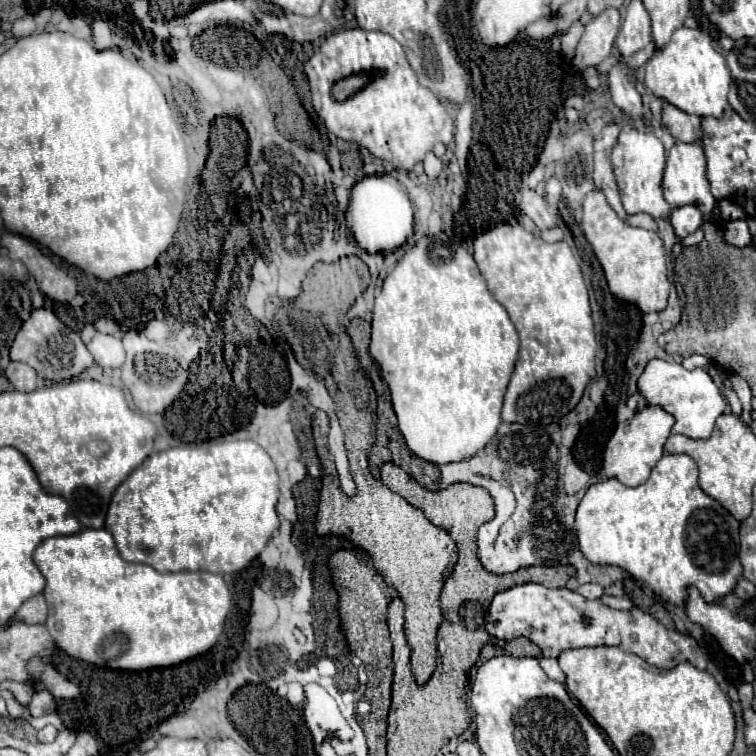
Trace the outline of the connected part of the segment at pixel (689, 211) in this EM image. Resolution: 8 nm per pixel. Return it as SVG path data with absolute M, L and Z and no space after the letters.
M682 206L670 214L670 224L672 224L676 236L684 238L698 230L698 226L702 224L702 214L696 206Z

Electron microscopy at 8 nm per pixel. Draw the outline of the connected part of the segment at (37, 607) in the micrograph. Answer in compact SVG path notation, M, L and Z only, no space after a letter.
M36 594L32 598L28 598L20 610L16 612L16 620L18 622L26 622L26 624L44 624L46 622L46 616L48 616L48 606L46 606L46 600L42 594Z

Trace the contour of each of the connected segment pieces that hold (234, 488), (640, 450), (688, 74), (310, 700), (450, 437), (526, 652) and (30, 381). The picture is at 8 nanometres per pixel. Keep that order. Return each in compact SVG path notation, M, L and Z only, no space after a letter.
M234 440L212 448L170 448L148 456L114 492L106 530L114 536L120 556L128 562L150 564L158 572L206 570L232 574L246 568L280 526L276 514L278 474L272 458L256 442Z
M648 406L642 412L636 412L636 416L630 420L628 430L624 432L624 426L620 424L612 438L606 444L604 450L604 472L608 478L616 478L626 486L640 486L648 480L650 470L656 466L656 462L664 454L664 442L670 436L674 424L674 416L670 416L660 406Z
M678 28L672 34L668 46L656 50L654 56L648 60L644 84L656 96L688 114L720 118L720 114L728 108L726 98L732 78L726 68L724 56L715 45L715 40L701 28Z
M318 684L304 686L302 714L304 714L308 730L312 732L314 744L328 740L330 734L338 734L340 740L350 740L354 736L352 728L342 718L336 702Z
M444 232L436 234L436 236L422 236L404 256L402 260L396 264L396 268L386 276L384 284L382 284L382 290L380 294L376 296L376 302L374 302L374 318L372 318L372 340L370 340L370 354L372 358L380 364L380 372L382 372L382 378L388 382L390 386L390 394L392 394L392 404L394 404L394 412L398 416L398 428L408 444L408 448L432 462L432 464L448 464L448 462L458 462L458 460L464 460L464 458L470 458L474 456L478 450L482 450L496 434L502 418L500 418L500 410L502 410L502 398L506 394L506 386L510 382L510 376L514 372L514 364L516 364L516 358L518 358L518 346L520 346L520 340L518 340L518 332L514 328L514 324L510 322L508 318L508 312L506 308L496 302L496 298L492 296L492 292L488 290L486 282L484 282L484 276L480 274L472 254L458 242L450 240Z
M516 638L516 640L504 640L504 650L512 656L534 656L540 658L540 648L532 644L528 638Z
M10 362L8 368L4 370L4 374L10 380L10 384L20 392L32 392L38 388L38 382L40 382L36 370L32 370L24 362Z

